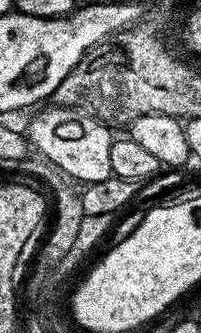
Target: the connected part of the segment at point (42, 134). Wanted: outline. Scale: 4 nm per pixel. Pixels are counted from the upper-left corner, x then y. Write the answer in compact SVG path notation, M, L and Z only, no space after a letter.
M51 105L48 111L40 110L29 130L30 146L68 180L80 179L83 185L105 181L112 175L109 165L112 138L112 128L100 123L92 115L85 115L82 110L73 107L58 105Z

